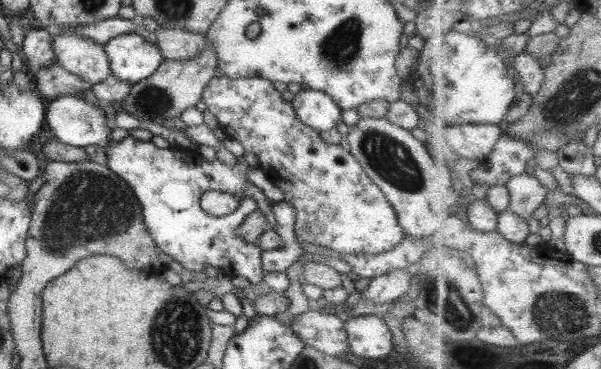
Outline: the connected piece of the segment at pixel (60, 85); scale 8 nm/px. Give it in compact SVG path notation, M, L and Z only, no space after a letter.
M56 60L55 64L39 68L31 80L34 91L44 104L59 96L74 95L78 90L85 92L91 87L89 82L66 72Z

